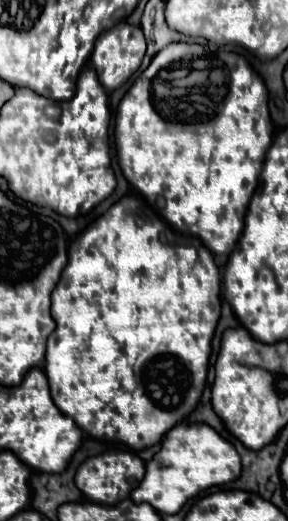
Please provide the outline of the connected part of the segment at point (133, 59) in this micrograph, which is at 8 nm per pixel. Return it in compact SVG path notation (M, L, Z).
M119 23L99 35L91 53L91 63L101 85L107 91L123 85L141 65L145 55L145 37L141 27Z

